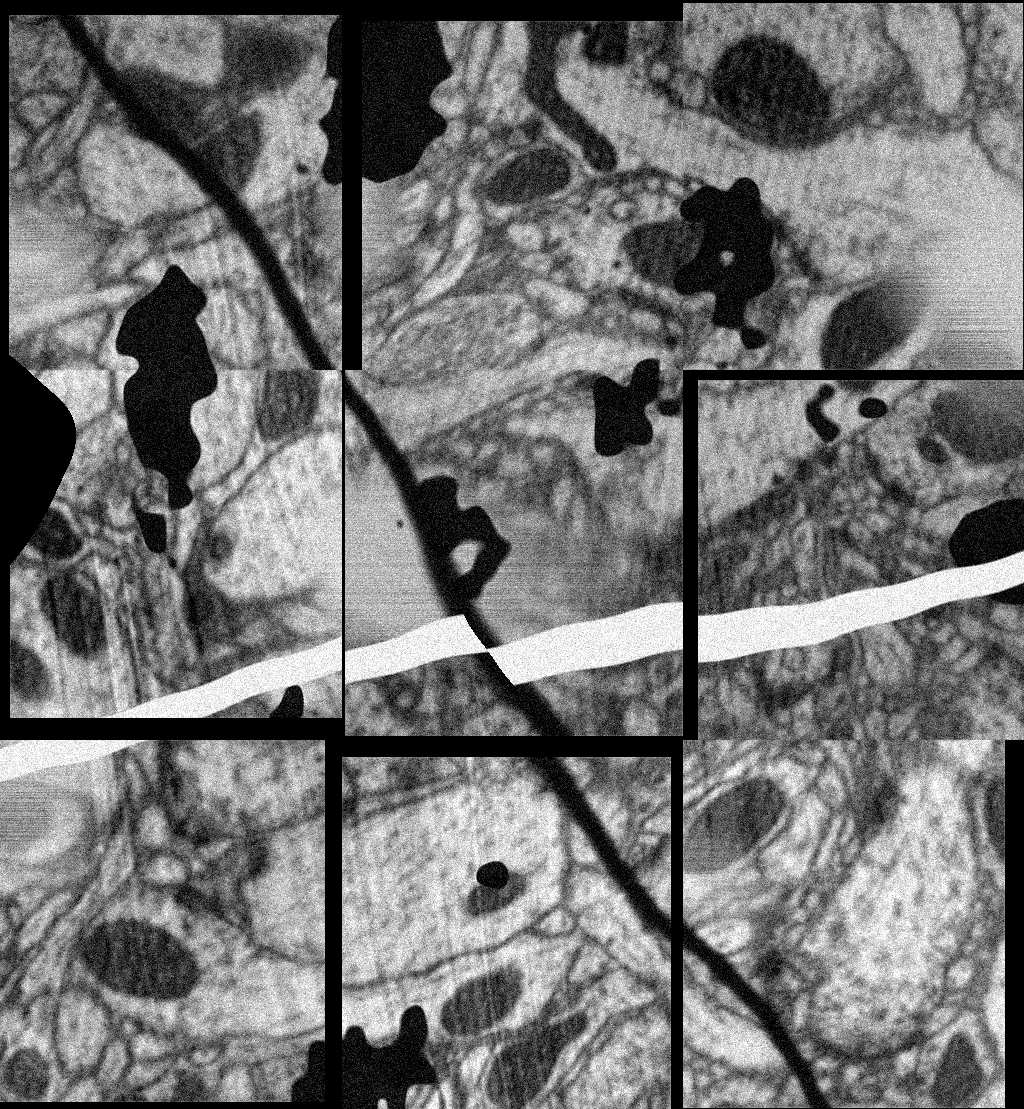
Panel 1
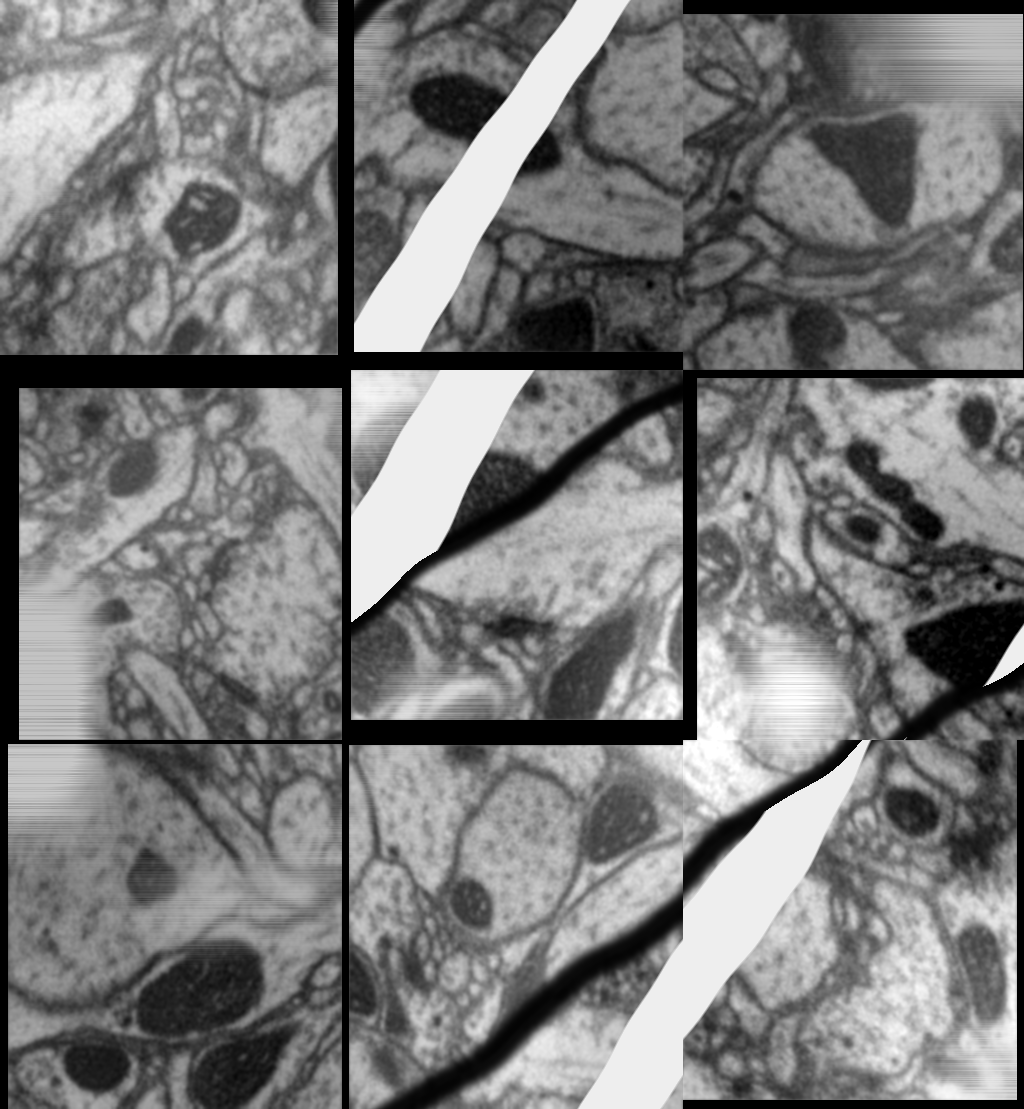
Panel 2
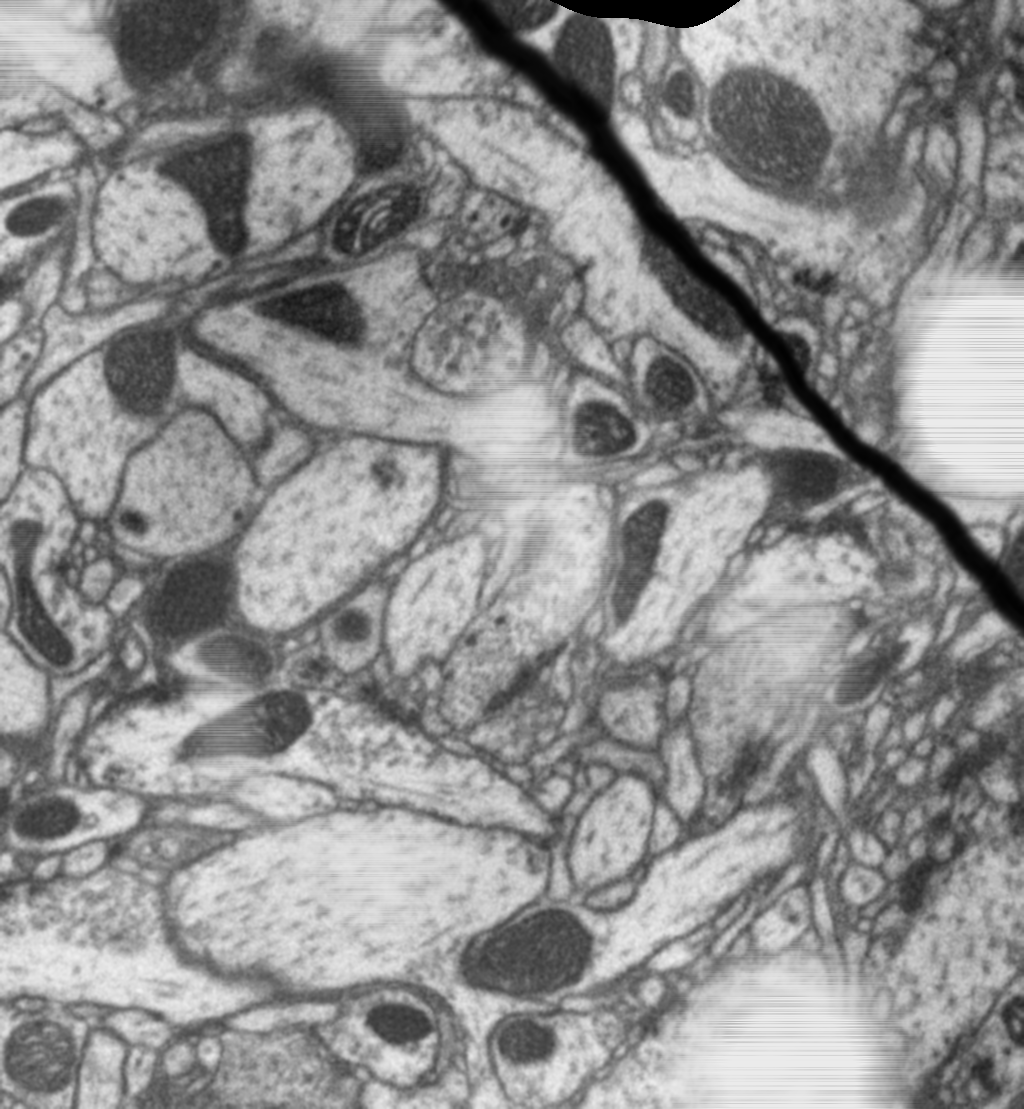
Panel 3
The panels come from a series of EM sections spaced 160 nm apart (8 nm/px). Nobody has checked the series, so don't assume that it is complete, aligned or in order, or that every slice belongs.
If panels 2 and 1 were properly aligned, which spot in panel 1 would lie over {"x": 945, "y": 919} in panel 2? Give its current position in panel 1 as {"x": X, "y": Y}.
{"x": 584, "y": 452}

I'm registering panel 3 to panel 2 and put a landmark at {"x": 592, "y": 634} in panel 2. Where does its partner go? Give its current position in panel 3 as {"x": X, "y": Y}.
{"x": 873, "y": 313}

